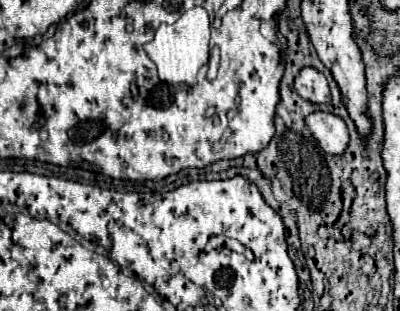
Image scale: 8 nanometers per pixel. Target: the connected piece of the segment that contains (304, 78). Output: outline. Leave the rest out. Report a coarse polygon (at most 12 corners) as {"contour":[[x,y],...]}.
{"contour":[[302,68],[294,88],[308,102],[330,102],[328,80]]}

